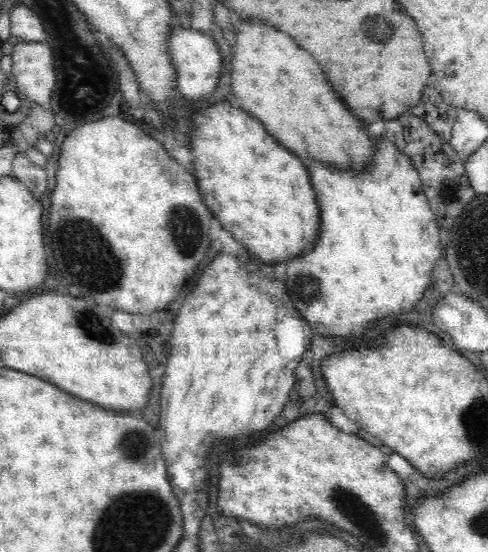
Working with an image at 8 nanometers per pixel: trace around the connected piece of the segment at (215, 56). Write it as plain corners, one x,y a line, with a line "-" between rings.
177,23
171,25
166,37
166,55
174,71
174,90
181,91
183,95
197,101
210,96
217,87
223,65
223,57
215,40
202,31
196,31
193,27
185,28

